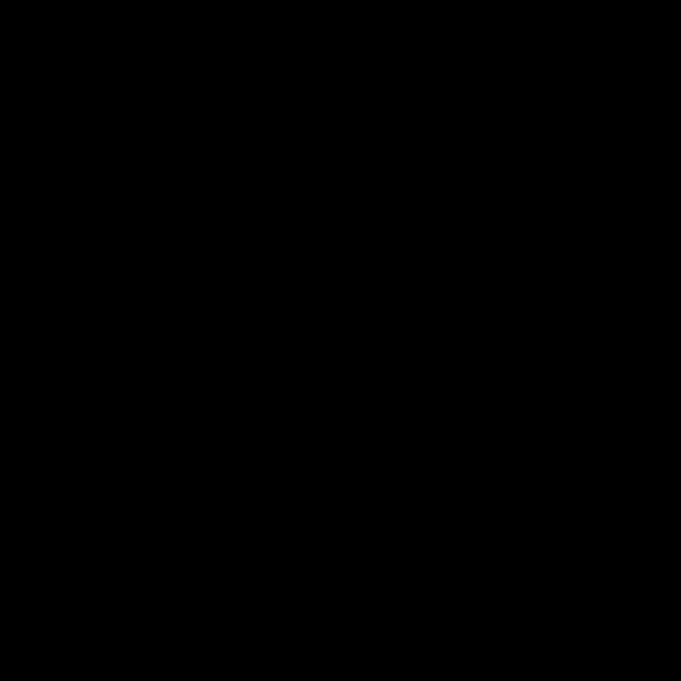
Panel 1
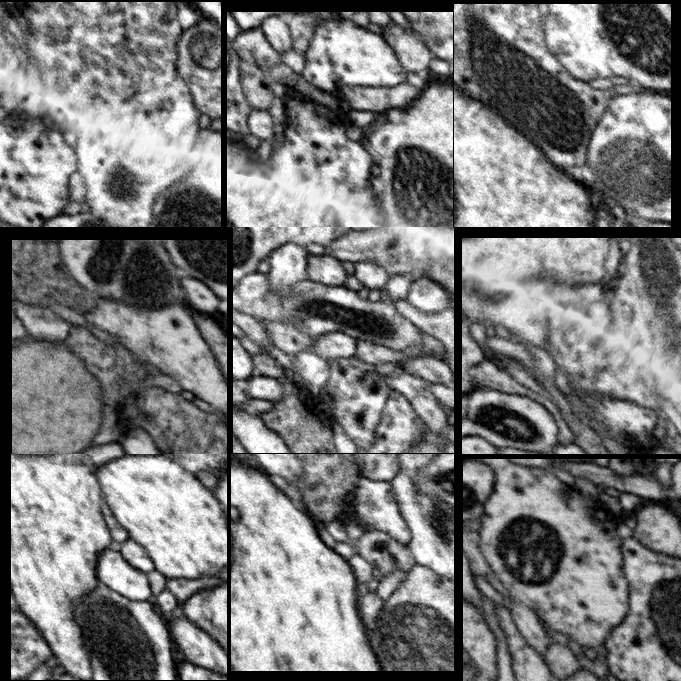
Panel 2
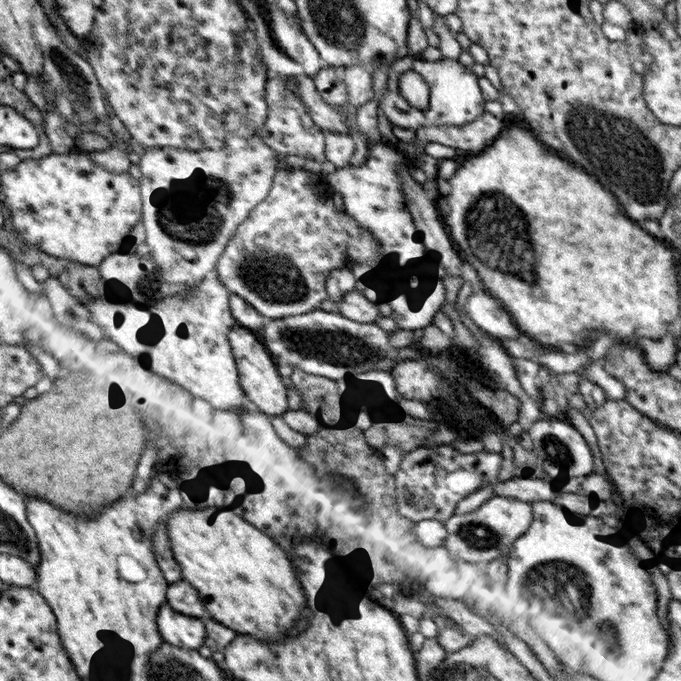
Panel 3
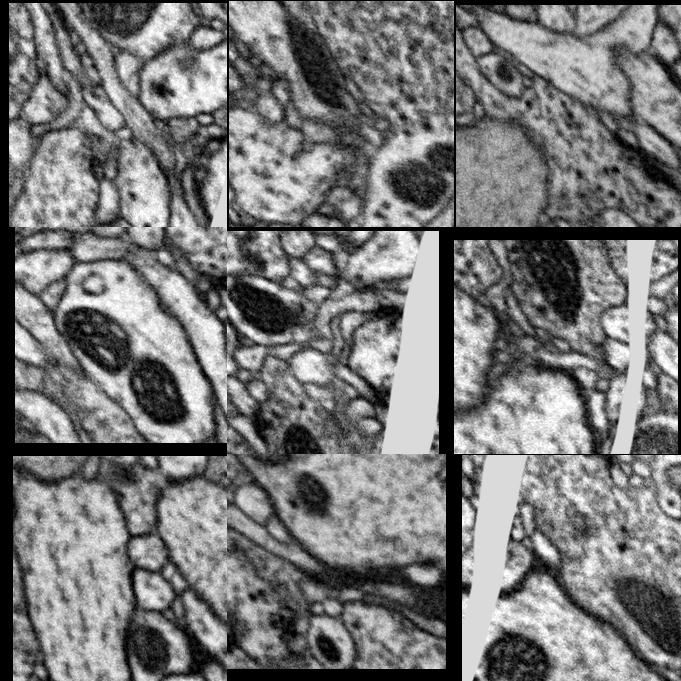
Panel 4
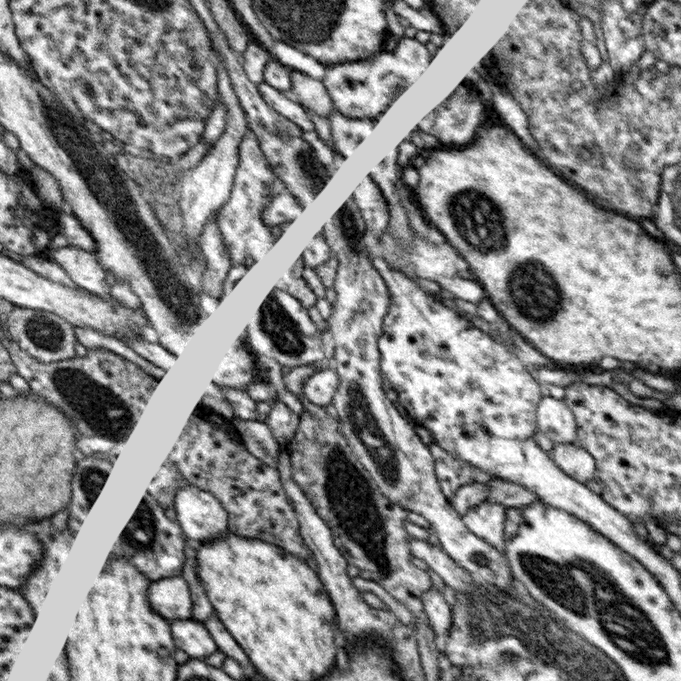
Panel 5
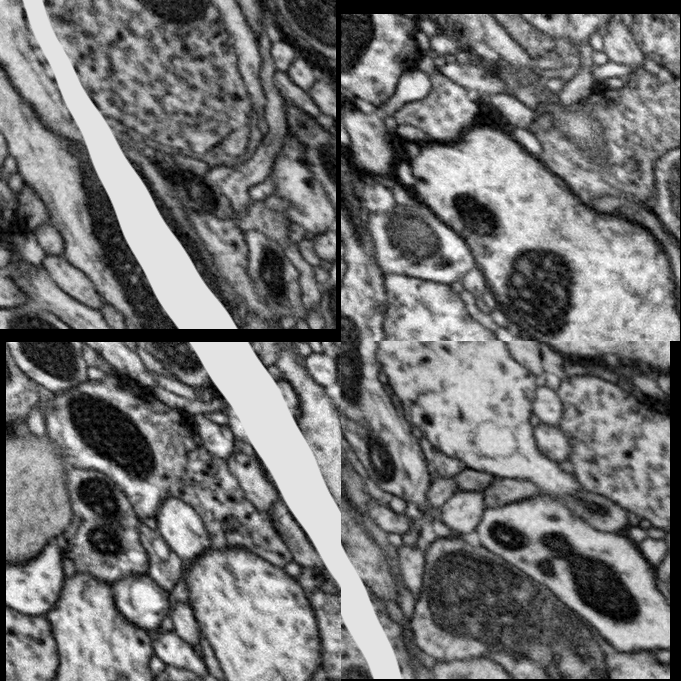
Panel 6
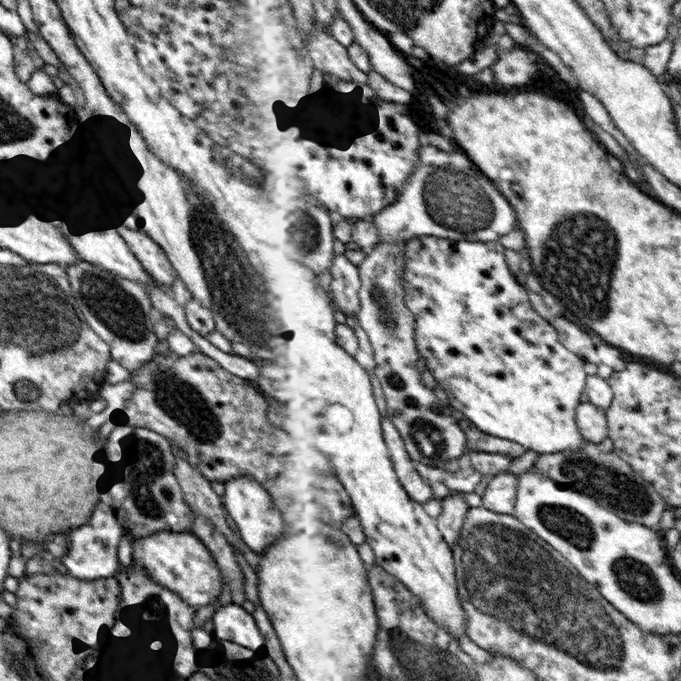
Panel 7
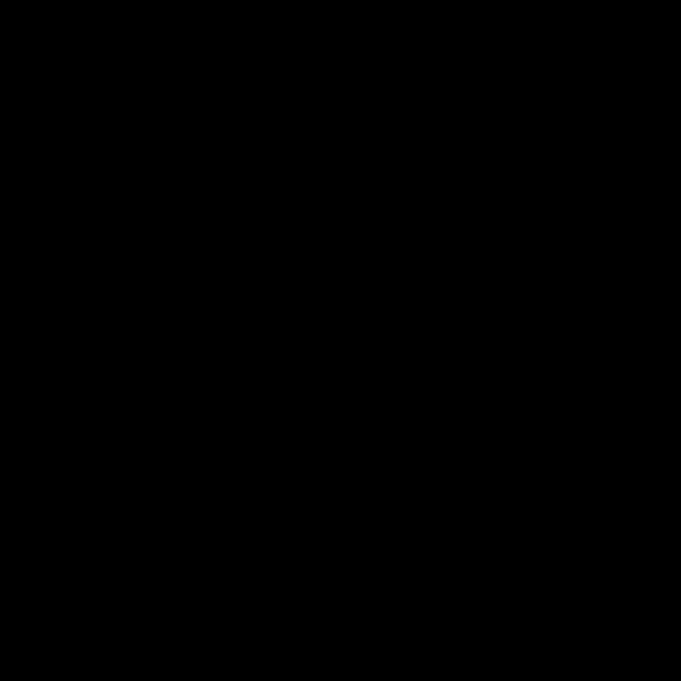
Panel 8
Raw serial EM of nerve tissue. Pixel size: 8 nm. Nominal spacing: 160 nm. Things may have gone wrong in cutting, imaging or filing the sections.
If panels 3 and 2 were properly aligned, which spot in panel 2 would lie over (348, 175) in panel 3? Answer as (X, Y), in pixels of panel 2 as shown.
(273, 142)

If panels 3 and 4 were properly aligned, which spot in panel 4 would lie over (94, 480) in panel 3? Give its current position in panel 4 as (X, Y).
(512, 204)

